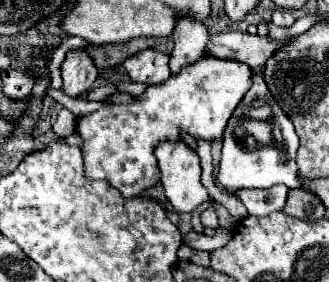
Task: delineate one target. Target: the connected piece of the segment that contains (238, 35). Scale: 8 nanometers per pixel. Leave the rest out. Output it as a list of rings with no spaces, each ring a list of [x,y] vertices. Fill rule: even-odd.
[[[221,32],[211,36],[211,56],[229,58],[229,60],[243,60],[253,70],[261,68],[267,58],[271,58],[281,46],[291,42],[293,38],[273,40],[269,36],[249,34],[249,32]]]

